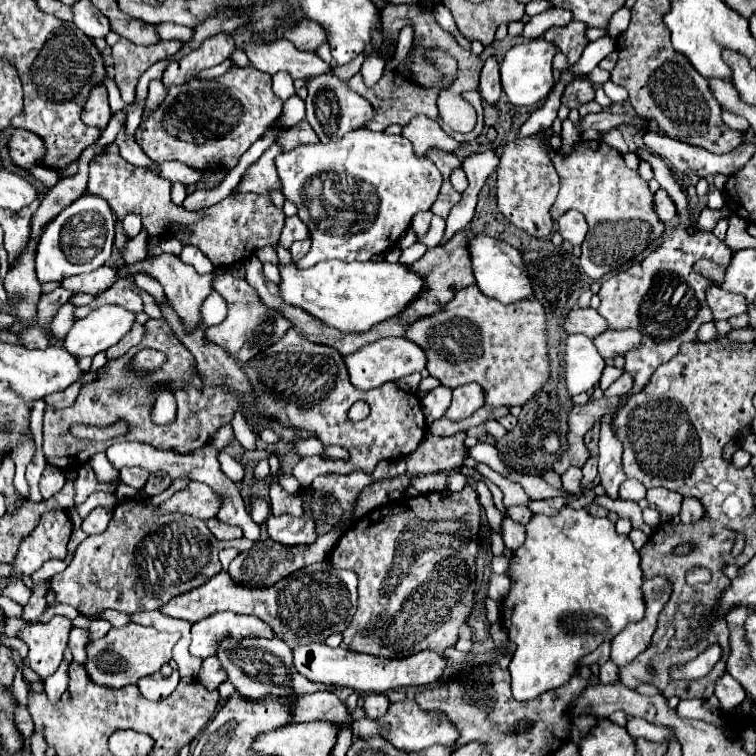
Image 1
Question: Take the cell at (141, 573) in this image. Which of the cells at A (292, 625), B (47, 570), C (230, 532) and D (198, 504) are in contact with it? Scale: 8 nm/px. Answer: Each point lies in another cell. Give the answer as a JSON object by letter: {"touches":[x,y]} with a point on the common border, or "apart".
{"A":{"touches":[189,590]},"B":{"touches":[60,571]},"C":{"touches":[217,537]},"D":{"touches":[180,512]}}

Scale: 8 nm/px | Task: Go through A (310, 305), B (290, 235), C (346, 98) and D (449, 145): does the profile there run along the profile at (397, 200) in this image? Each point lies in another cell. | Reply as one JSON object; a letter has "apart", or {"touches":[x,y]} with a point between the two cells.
{"A":{"touches":[327,260]},"B":{"touches":[305,224]},"C":{"touches":[343,136]},"D":{"touches":[412,146]}}

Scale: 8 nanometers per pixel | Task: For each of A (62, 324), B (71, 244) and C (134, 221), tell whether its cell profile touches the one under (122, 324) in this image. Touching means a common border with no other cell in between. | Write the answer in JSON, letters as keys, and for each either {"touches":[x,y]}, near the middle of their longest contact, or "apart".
{"A":{"touches":[68,331]},"B":"apart","C":"apart"}

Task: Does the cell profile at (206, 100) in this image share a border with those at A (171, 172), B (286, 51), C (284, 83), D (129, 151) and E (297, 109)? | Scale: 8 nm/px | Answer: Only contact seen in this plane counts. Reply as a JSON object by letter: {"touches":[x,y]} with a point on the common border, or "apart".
{"A":{"touches":[182,163]},"B":{"touches":[260,70]},"C":{"touches":[273,90]},"D":{"touches":[145,152]},"E":{"touches":[280,115]}}

